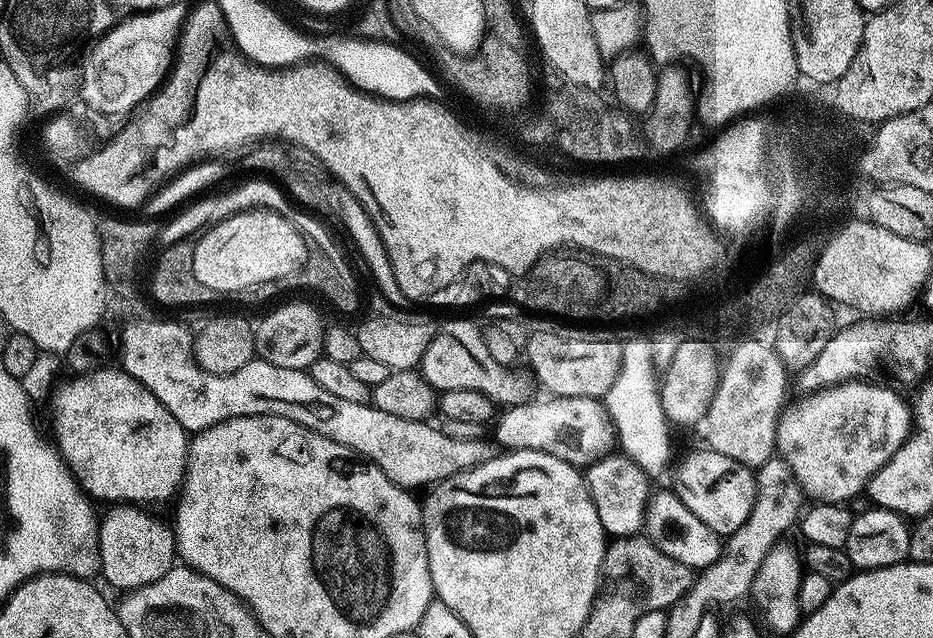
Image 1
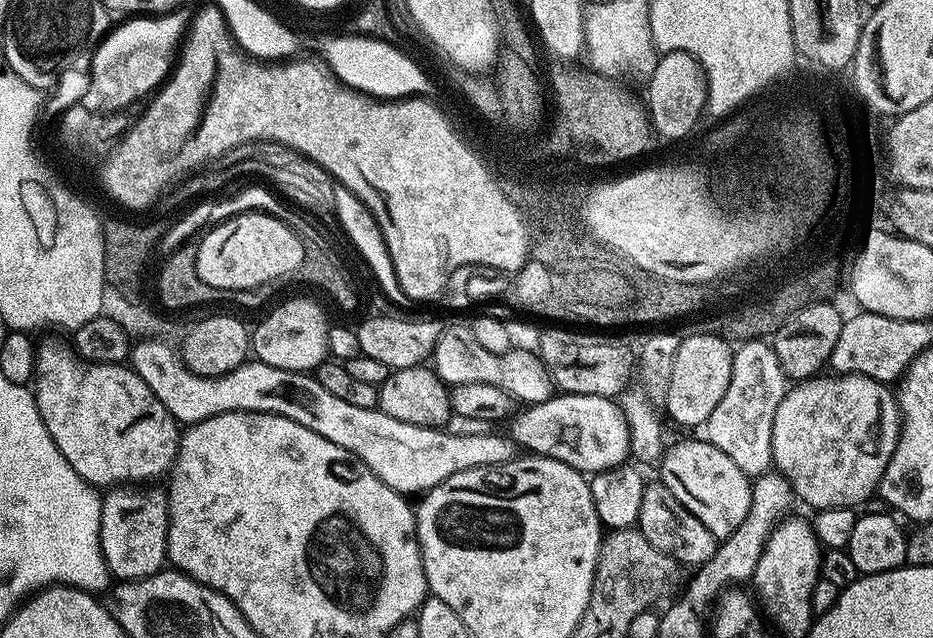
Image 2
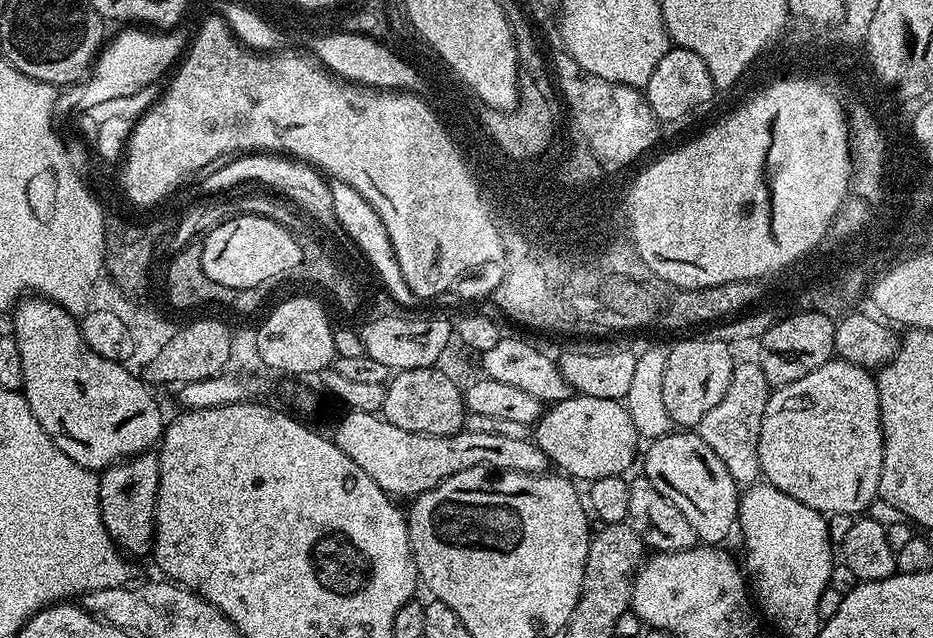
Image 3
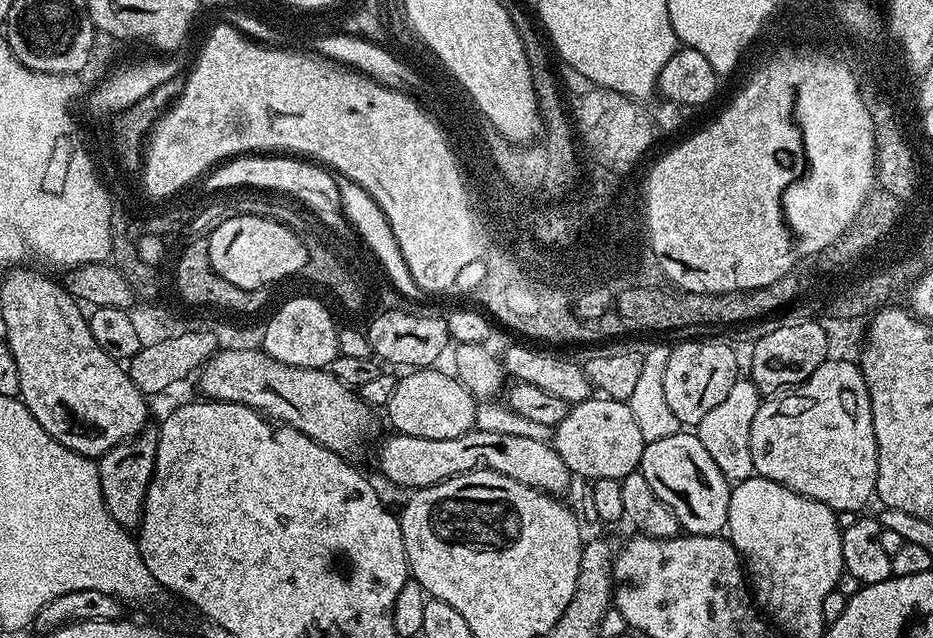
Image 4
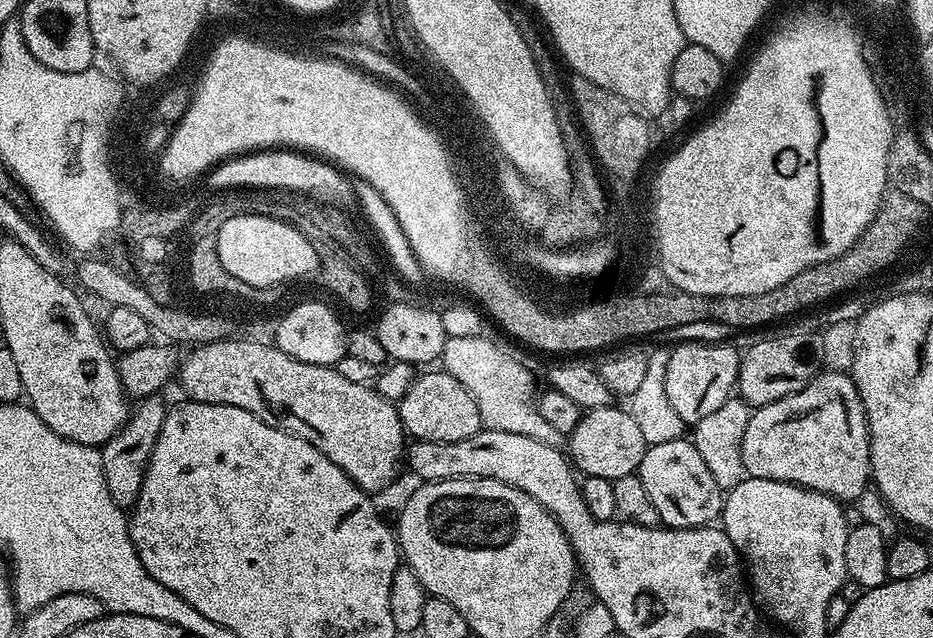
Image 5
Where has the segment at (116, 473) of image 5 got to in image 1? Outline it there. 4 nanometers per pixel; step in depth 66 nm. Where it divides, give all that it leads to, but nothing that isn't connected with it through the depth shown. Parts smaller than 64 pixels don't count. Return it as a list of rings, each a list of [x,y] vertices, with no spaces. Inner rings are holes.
[[[116,502],[104,517],[98,520],[98,544],[100,540],[100,568],[104,571],[104,580],[112,588],[131,590],[141,588],[150,582],[158,582],[162,574],[174,567],[176,555],[176,537],[173,529],[168,528],[156,516],[147,512],[147,507],[136,502]]]

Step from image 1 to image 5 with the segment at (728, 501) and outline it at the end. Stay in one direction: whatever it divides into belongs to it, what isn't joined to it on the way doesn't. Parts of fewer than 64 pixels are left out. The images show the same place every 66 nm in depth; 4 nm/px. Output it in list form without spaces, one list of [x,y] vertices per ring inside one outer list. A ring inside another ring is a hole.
[[[681,438],[645,447],[638,475],[654,510],[658,510],[661,525],[702,528],[721,519],[725,493],[718,482],[714,482],[714,474],[710,474],[706,461],[702,459],[702,454],[698,454],[691,439]]]

